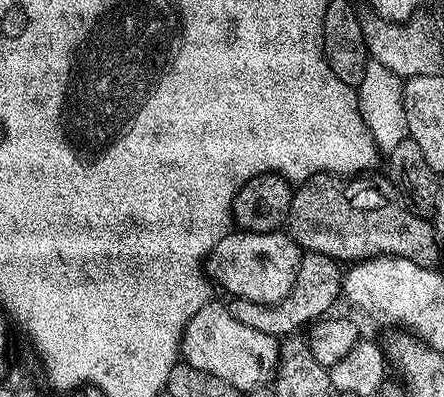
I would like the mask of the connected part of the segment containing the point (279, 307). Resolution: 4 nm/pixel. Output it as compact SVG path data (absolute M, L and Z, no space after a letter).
M305 252L300 259L298 275L294 287L276 305L259 305L253 301L247 301L241 297L227 302L230 315L238 319L245 327L253 331L262 331L262 335L270 335L277 339L283 339L289 335L301 332L303 325L311 326L321 320L325 315L333 312L332 304L341 300L342 293L342 269L332 257L321 253Z

